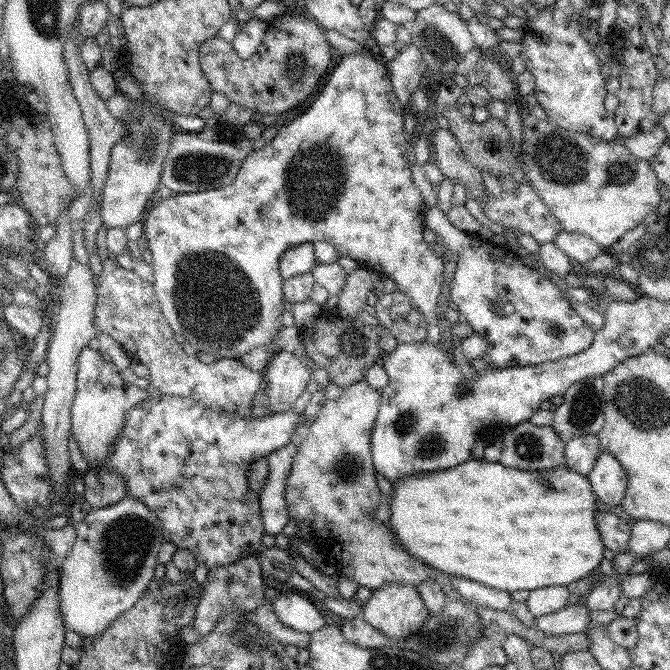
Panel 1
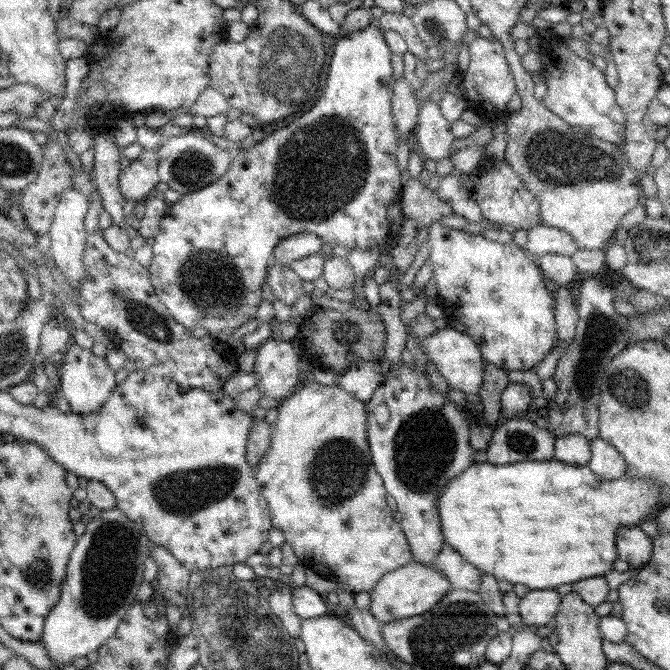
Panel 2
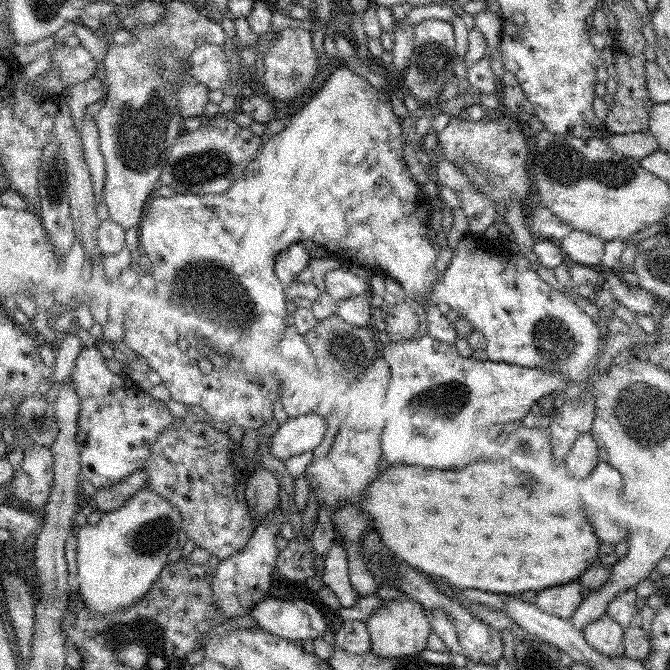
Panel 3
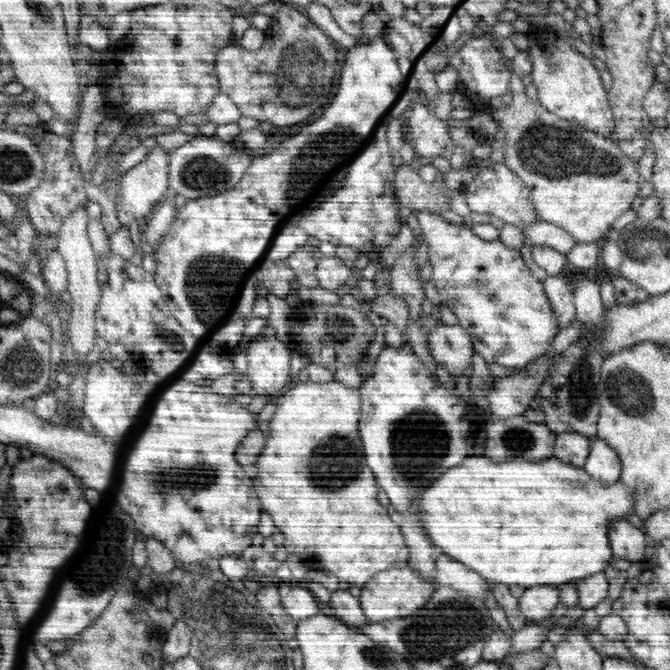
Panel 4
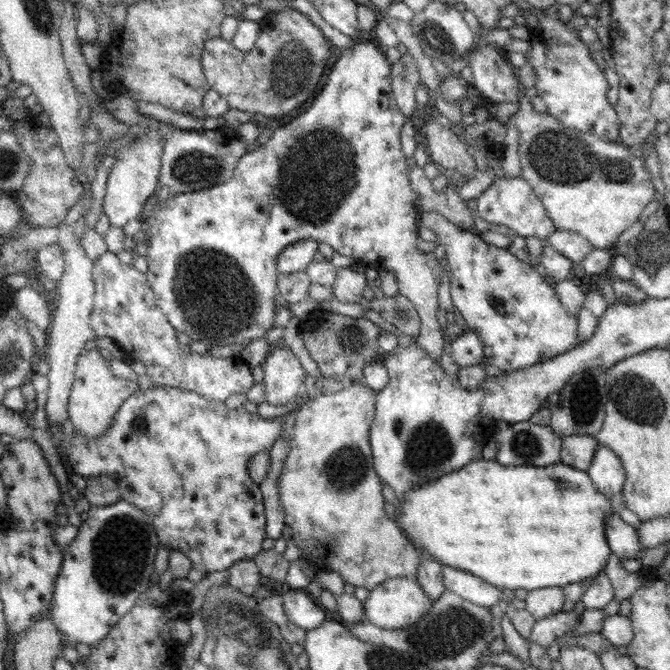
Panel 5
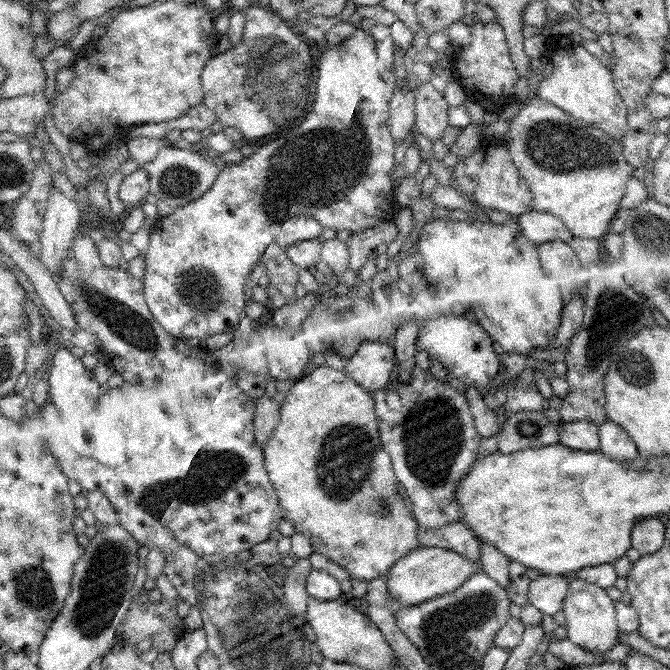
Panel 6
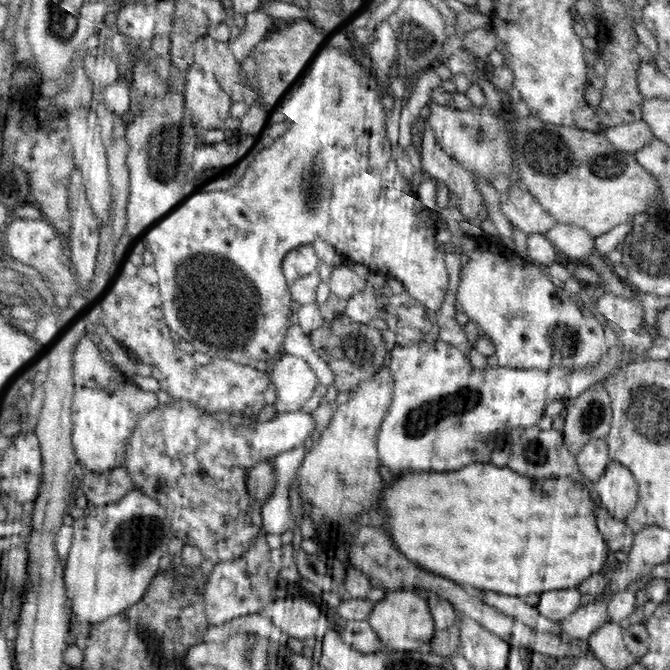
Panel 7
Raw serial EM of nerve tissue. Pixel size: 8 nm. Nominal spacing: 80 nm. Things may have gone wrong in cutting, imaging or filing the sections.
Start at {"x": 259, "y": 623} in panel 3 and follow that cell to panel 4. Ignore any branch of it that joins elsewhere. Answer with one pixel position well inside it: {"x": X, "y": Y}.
{"x": 298, "y": 603}

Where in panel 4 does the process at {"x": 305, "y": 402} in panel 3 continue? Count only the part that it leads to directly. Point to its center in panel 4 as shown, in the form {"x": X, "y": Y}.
{"x": 269, "y": 368}

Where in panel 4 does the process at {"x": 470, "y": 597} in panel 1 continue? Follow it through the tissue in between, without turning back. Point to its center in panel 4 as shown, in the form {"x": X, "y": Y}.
{"x": 447, "y": 572}

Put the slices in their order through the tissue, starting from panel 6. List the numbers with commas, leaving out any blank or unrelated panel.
6, 2, 4, 5, 1, 7, 3

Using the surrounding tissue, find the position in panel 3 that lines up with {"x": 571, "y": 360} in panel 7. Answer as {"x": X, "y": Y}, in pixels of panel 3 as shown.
{"x": 558, "y": 355}

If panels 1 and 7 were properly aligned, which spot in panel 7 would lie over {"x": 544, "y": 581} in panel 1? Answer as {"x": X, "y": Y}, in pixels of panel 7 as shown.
{"x": 552, "y": 585}

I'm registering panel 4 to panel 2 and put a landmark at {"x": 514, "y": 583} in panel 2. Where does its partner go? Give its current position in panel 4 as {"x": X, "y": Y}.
{"x": 510, "y": 580}

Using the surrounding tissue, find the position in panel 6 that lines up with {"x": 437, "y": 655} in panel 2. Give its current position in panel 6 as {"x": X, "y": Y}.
{"x": 448, "y": 642}

